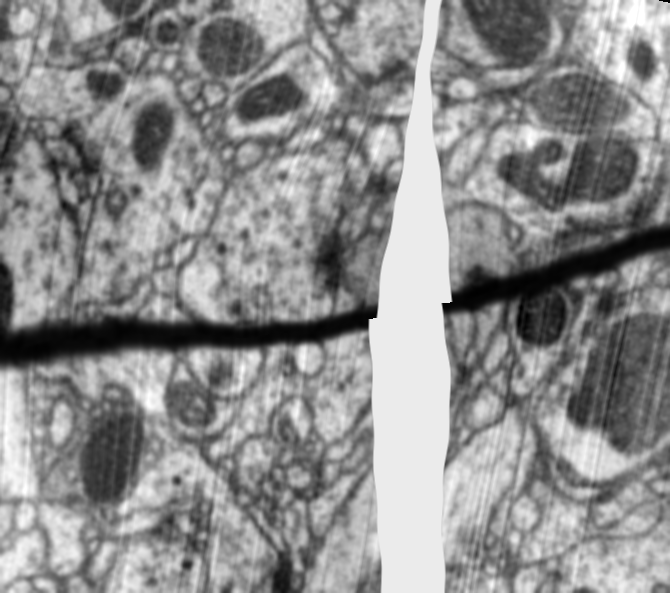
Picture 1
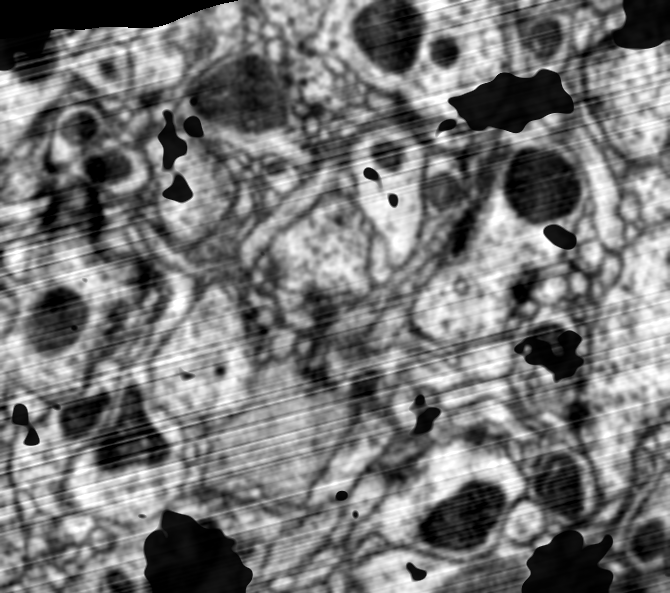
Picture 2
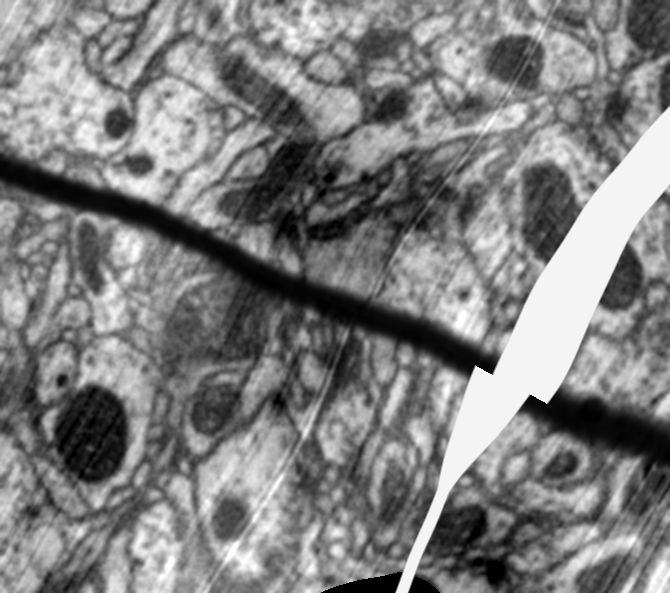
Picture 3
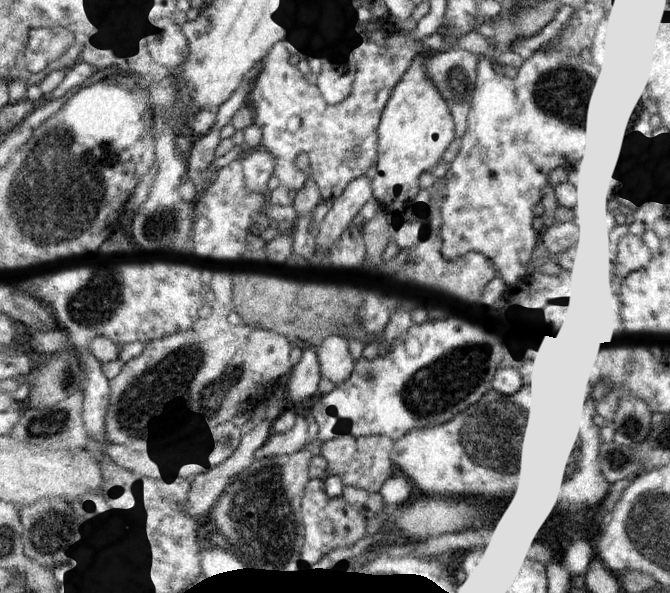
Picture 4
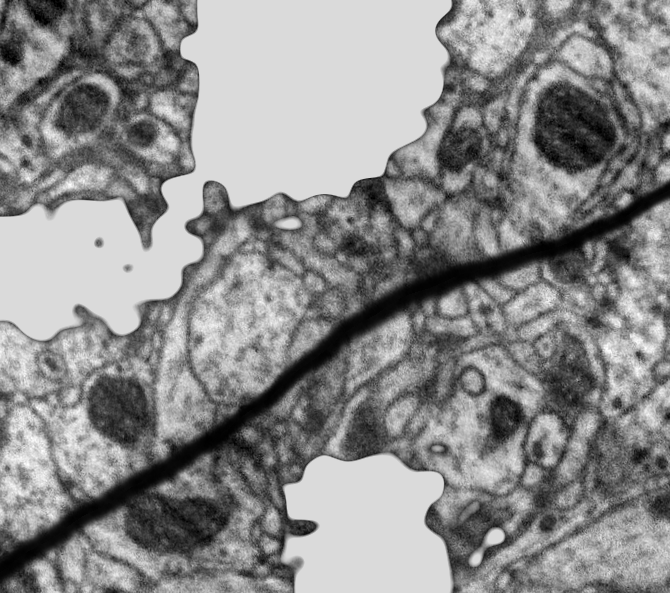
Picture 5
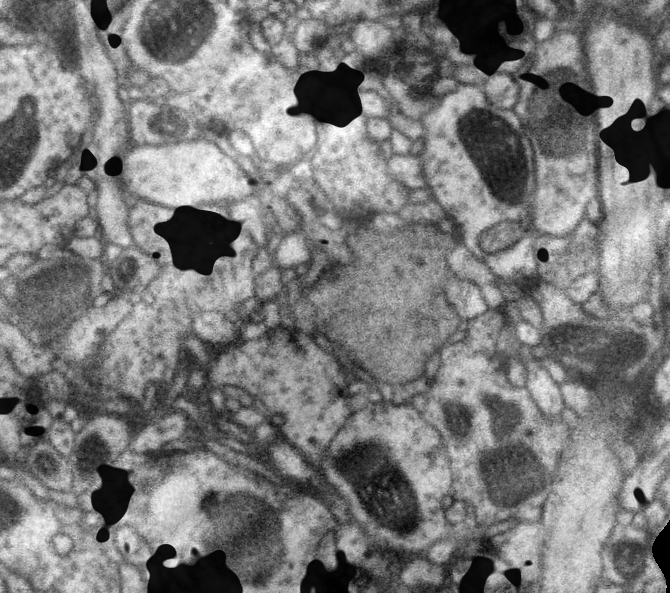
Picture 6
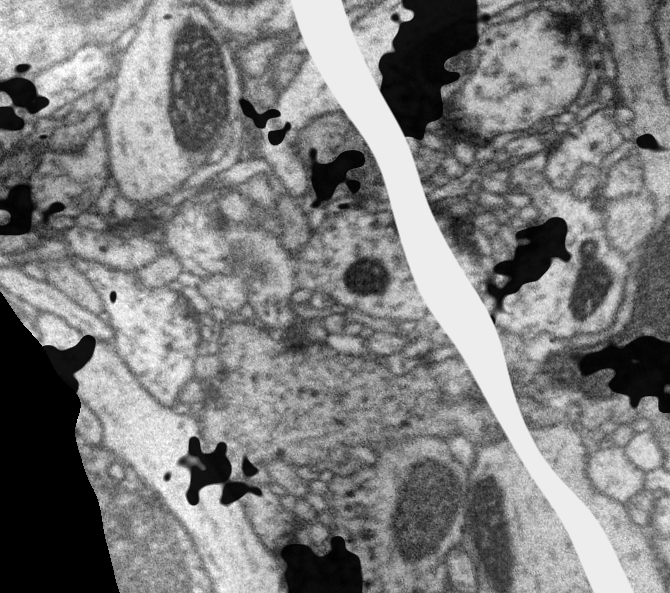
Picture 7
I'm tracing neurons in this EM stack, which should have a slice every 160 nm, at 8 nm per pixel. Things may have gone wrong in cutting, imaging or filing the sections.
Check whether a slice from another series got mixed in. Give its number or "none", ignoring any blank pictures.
7

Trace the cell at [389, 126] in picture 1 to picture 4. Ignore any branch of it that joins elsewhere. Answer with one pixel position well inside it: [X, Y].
[335, 362]

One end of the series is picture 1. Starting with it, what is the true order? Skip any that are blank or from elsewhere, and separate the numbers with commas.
1, 4, 6, 2, 5, 3

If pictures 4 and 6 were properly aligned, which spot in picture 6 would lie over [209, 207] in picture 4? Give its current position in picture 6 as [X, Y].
[267, 396]

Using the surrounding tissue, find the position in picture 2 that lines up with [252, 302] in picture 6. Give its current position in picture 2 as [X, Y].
[270, 302]

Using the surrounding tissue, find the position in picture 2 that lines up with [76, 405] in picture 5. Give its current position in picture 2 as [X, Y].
[36, 418]

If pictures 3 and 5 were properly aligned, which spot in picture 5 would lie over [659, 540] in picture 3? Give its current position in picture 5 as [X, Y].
[48, 69]

